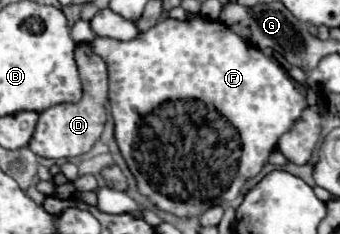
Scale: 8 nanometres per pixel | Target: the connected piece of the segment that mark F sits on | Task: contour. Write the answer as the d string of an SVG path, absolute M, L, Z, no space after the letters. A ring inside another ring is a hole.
M201 16L195 20L189 20L189 22L179 22L179 20L167 18L165 22L159 22L157 26L153 26L151 30L141 32L141 36L135 40L121 42L121 40L111 40L111 38L95 38L91 42L91 46L93 46L93 52L99 54L107 62L107 68L109 68L109 102L111 102L113 120L115 120L115 140L117 140L117 146L119 146L131 174L137 180L137 190L145 198L149 198L149 202L155 204L157 210L169 212L177 218L201 216L205 210L209 210L213 206L229 208L229 204L239 196L245 182L255 178L261 172L271 150L277 146L279 138L291 130L291 126L301 118L301 112L307 106L305 96L297 90L293 78L277 64L277 60L271 60L259 48L241 40L235 32L231 32L221 22L207 20ZM177 100L199 100L203 104L195 104L195 106L189 106L187 110L183 110L181 108L183 104L169 104L169 102L177 102Z

